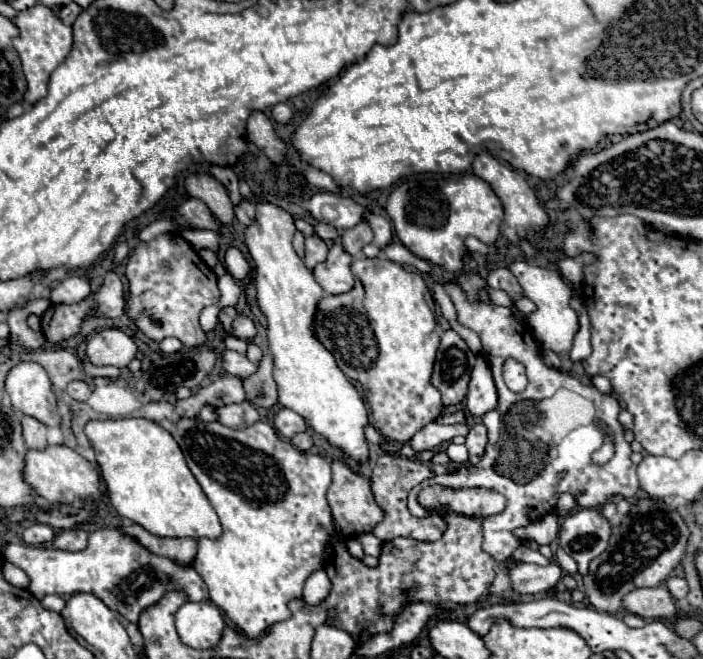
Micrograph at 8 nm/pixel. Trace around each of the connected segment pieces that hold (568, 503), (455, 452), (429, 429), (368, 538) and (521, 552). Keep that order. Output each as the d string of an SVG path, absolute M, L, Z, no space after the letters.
M563 493L563 495L559 497L559 501L557 501L557 515L559 515L559 517L565 517L565 515L571 513L575 507L577 507L575 497L573 497L571 493Z
M449 443L447 455L449 455L449 459L455 461L455 463L465 463L465 461L469 459L467 447L465 447L465 445L455 445L455 443Z
M429 423L427 427L423 427L419 433L415 433L415 437L409 441L411 447L415 451L425 451L425 449L433 449L441 443L449 443L455 435L467 435L469 427L465 423L453 423L453 425L441 425L441 423Z
M363 533L363 535L359 535L357 539L363 543L363 551L365 551L365 555L379 557L379 551L381 551L381 541L379 541L373 533Z
M521 545L521 547L513 553L513 559L515 559L515 561L521 561L521 563L537 563L537 565L549 563L549 559L545 559L539 551L533 551L533 549L525 547L525 545Z

